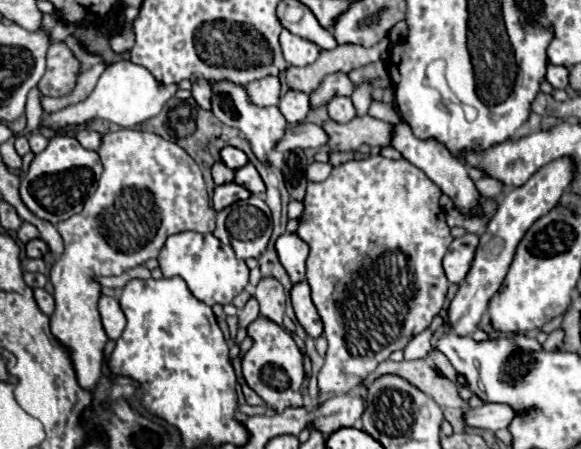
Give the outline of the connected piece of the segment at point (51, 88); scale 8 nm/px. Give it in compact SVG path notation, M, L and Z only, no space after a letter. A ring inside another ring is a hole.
M54 41L48 47L46 55L46 73L38 83L38 89L46 97L66 97L74 91L80 61L64 41Z

